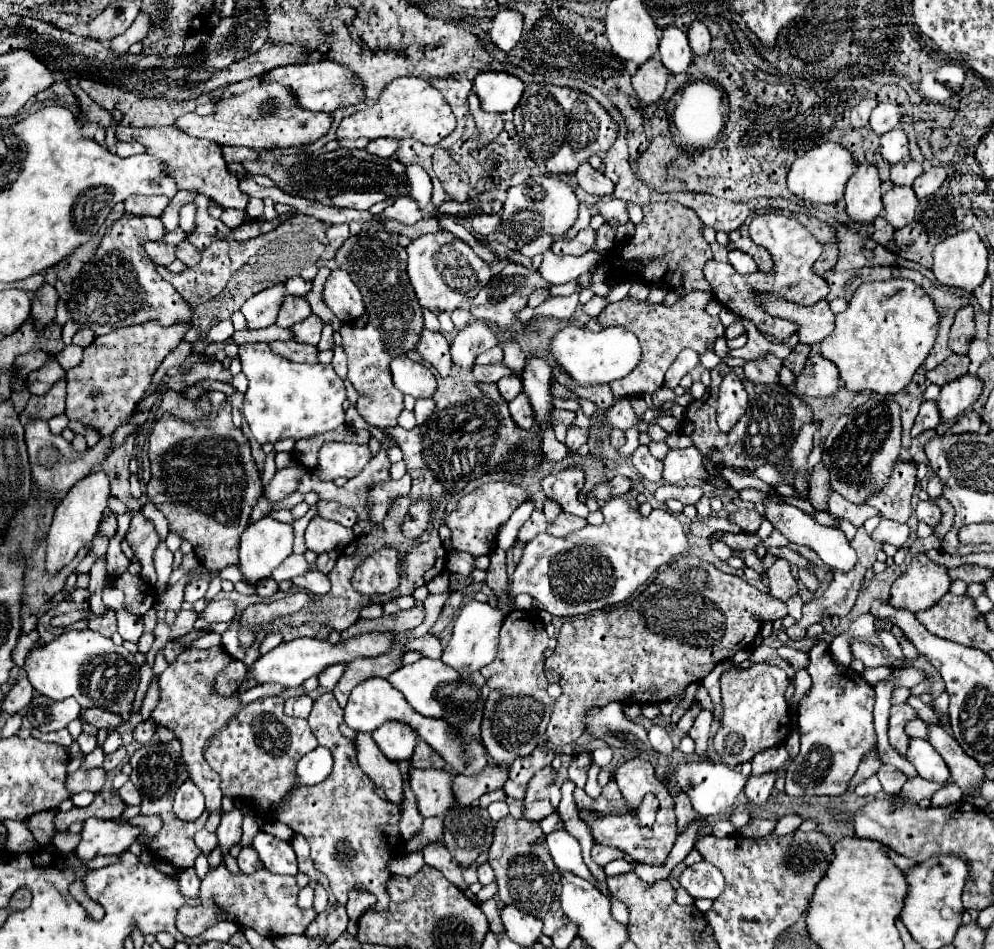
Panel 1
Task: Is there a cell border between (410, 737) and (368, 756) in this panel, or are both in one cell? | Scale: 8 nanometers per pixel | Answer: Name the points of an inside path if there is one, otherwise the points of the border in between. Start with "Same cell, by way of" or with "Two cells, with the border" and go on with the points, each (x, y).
Two cells, with the border (372, 734), (376, 746), (379, 747), (381, 753), (383, 753), (383, 755), (385, 755), (385, 757), (387, 757), (389, 761), (398, 762)

